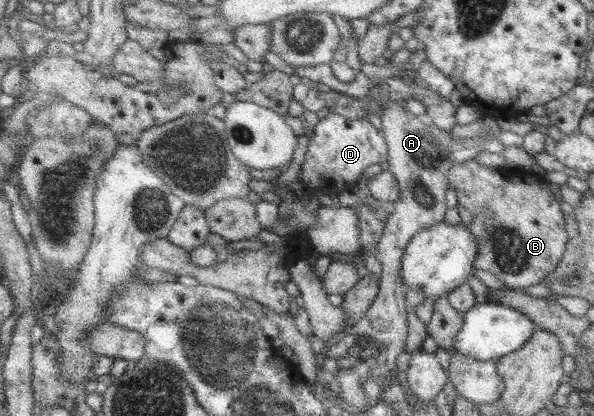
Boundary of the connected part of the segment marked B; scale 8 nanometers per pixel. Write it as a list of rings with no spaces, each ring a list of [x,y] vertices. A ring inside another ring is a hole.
[[[455,158],[449,174],[449,186],[457,192],[459,212],[463,218],[461,226],[467,226],[478,241],[476,269],[491,272],[497,280],[513,290],[523,290],[545,281],[548,274],[556,270],[570,240],[562,214],[564,205],[550,193],[547,180],[529,178],[531,176],[521,176],[514,169],[503,172],[474,160],[456,162]]]

